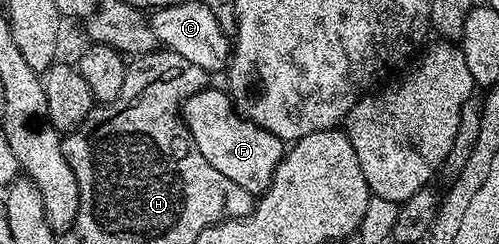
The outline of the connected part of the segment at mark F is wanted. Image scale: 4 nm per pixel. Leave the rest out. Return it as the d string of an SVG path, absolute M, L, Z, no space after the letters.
M209 86L194 94L184 102L182 115L194 146L198 146L202 158L206 158L214 170L226 174L230 182L238 182L238 186L247 192L263 194L268 191L276 167L284 161L285 141L270 134L270 130L259 128L254 122L244 119L223 87Z

